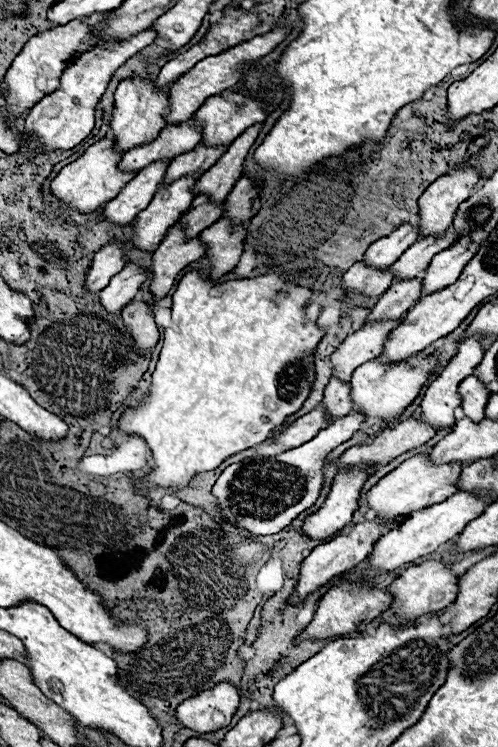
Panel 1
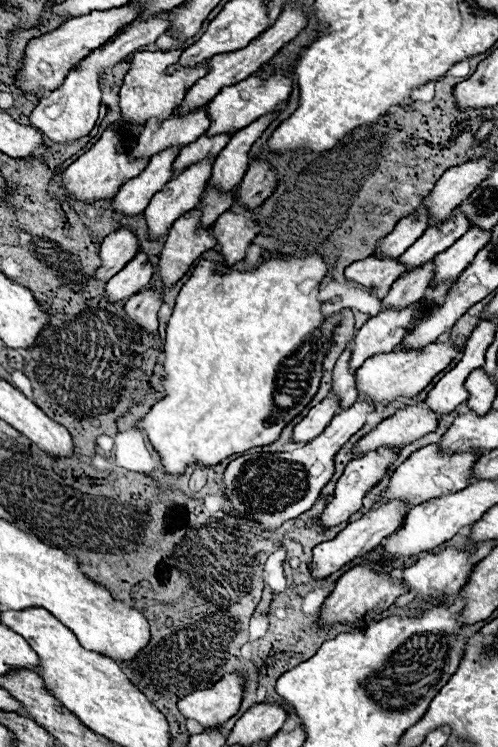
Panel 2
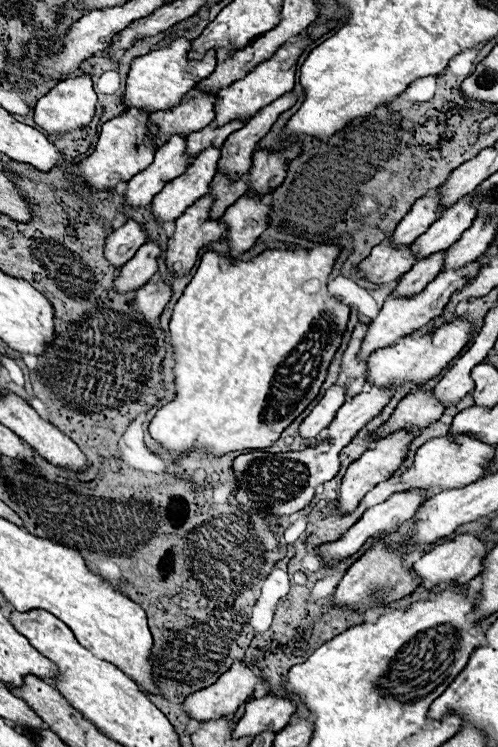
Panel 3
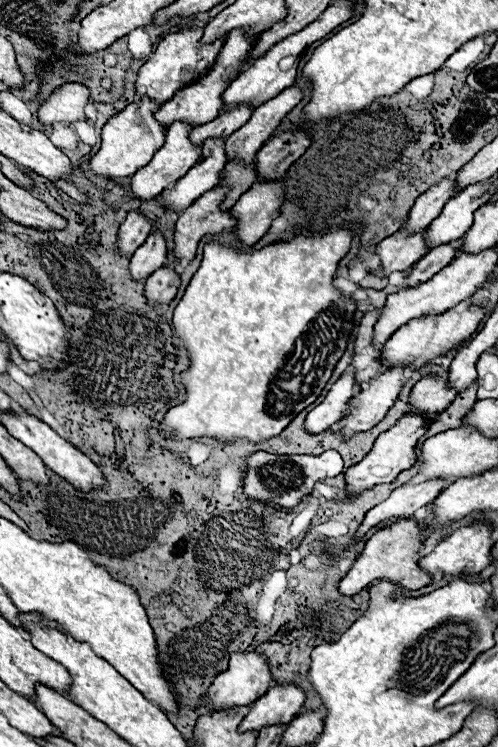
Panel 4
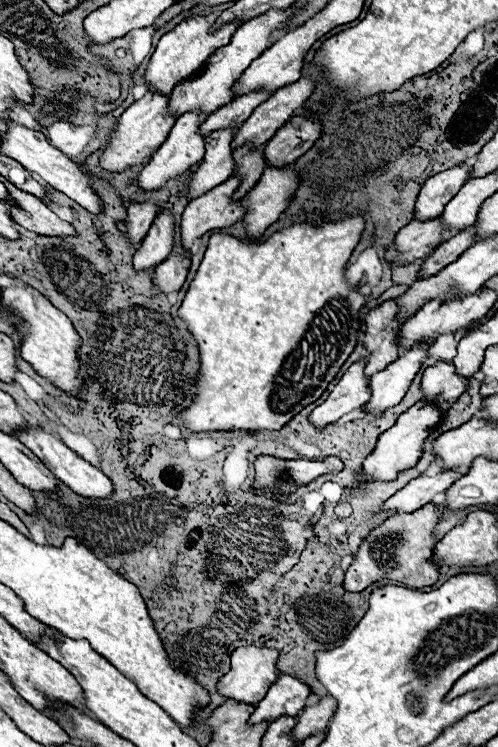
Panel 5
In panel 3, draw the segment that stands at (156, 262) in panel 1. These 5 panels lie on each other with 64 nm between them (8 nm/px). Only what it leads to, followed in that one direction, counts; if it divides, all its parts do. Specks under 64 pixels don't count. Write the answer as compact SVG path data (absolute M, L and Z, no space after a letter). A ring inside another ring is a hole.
M210 196L200 198L176 220L176 230L168 240L166 250L166 268L172 276L190 272L200 248L222 238L222 222L210 222L210 218L206 218L206 210L210 210Z

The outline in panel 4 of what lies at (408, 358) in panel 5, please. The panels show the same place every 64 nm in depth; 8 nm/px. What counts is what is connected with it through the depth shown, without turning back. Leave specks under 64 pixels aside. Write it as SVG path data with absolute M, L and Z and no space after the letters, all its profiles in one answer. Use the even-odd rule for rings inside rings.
M398 368L370 380L358 396L350 398L348 412L340 418L342 424L340 428L336 428L336 432L340 432L342 438L348 440L356 432L370 430L374 424L378 424L384 418L386 410L398 398L400 388L408 378L406 374L406 368Z

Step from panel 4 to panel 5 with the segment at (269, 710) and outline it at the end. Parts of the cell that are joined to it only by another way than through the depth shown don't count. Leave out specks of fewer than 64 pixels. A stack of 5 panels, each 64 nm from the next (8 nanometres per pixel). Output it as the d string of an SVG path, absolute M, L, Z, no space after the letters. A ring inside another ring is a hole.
M280 674L278 680L270 686L268 694L254 706L248 724L274 722L282 716L296 716L310 696L310 688L294 676Z

